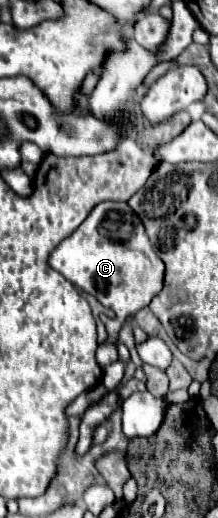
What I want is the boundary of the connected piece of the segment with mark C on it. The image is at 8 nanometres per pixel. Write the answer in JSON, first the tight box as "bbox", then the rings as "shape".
{"bbox":[47,202,163,322],"shape":[[[127,202],[97,204],[73,234],[51,250],[47,262],[75,288],[95,296],[105,308],[111,308],[121,322],[145,308],[163,288],[163,262],[153,252],[139,216]]]}

